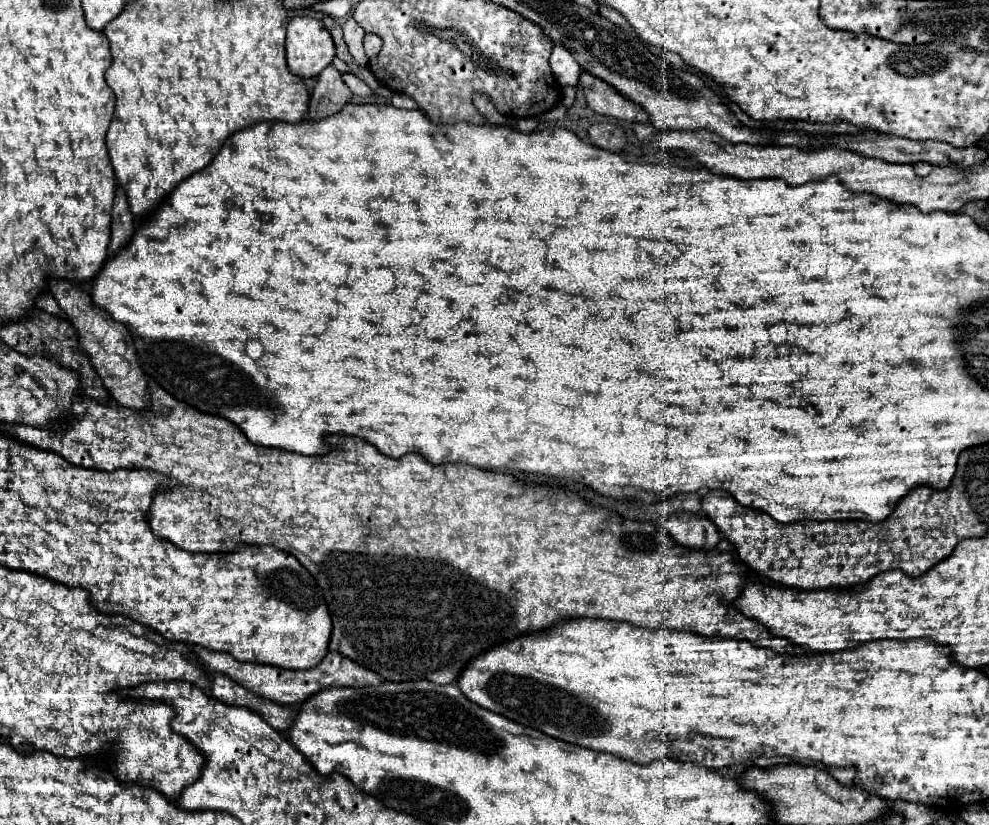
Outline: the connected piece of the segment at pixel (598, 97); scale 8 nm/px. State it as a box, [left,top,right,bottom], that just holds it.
[579,71,649,123]

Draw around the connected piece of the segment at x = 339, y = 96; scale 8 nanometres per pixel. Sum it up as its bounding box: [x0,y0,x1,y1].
[309,67,353,121]

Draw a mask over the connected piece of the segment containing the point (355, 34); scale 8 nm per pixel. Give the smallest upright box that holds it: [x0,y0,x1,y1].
[343,17,367,65]

